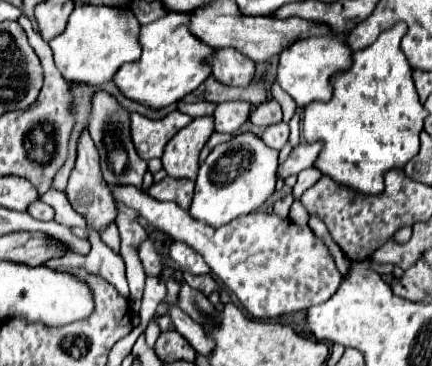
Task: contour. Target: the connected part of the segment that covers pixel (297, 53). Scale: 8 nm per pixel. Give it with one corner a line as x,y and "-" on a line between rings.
308,37
296,41
296,45
290,45
280,53
280,65
278,65
278,85
294,99
296,113
289,121
289,142
293,148
300,144
300,110
304,109
312,101
330,101
332,97
332,83
330,79
340,73
348,71
352,65
352,49
336,37

